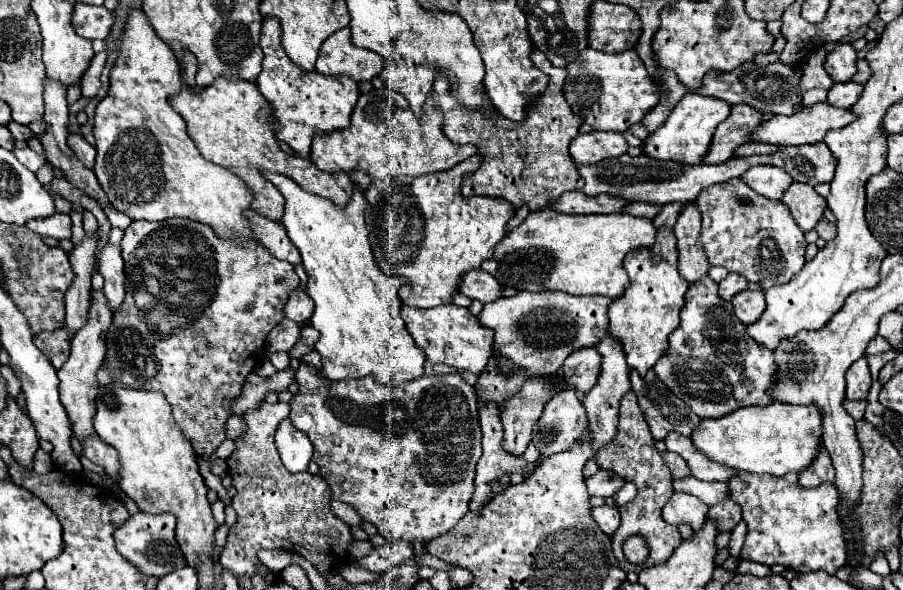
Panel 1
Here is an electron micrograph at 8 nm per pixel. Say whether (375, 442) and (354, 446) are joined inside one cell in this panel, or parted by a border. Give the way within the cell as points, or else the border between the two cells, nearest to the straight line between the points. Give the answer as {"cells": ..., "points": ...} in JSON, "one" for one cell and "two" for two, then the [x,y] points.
{"cells":"one","points":[[364,441]]}

